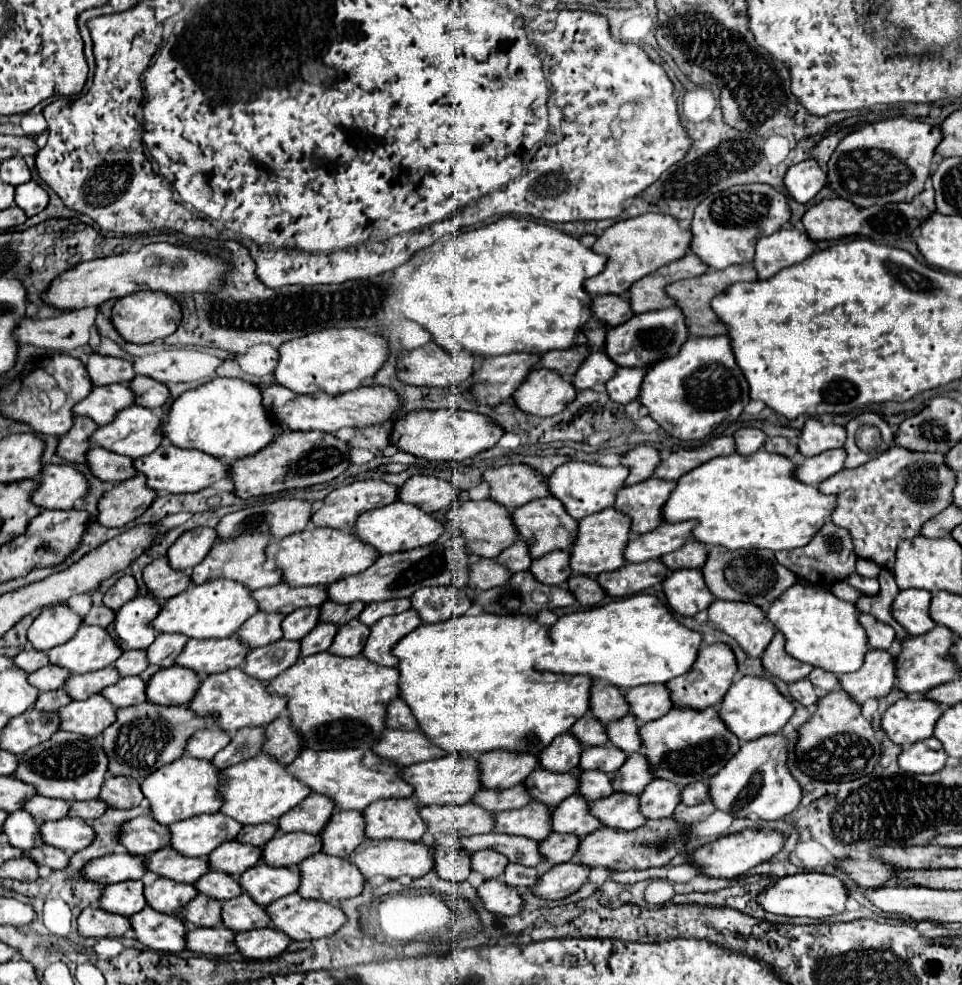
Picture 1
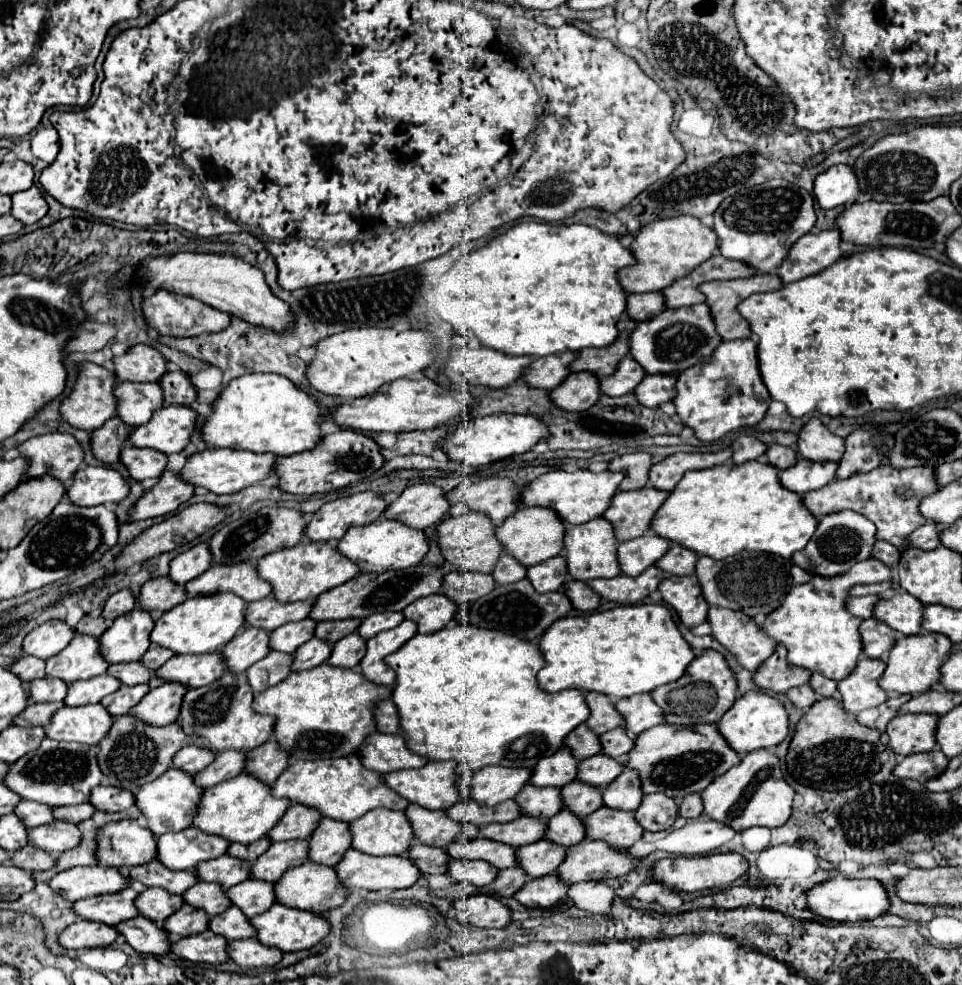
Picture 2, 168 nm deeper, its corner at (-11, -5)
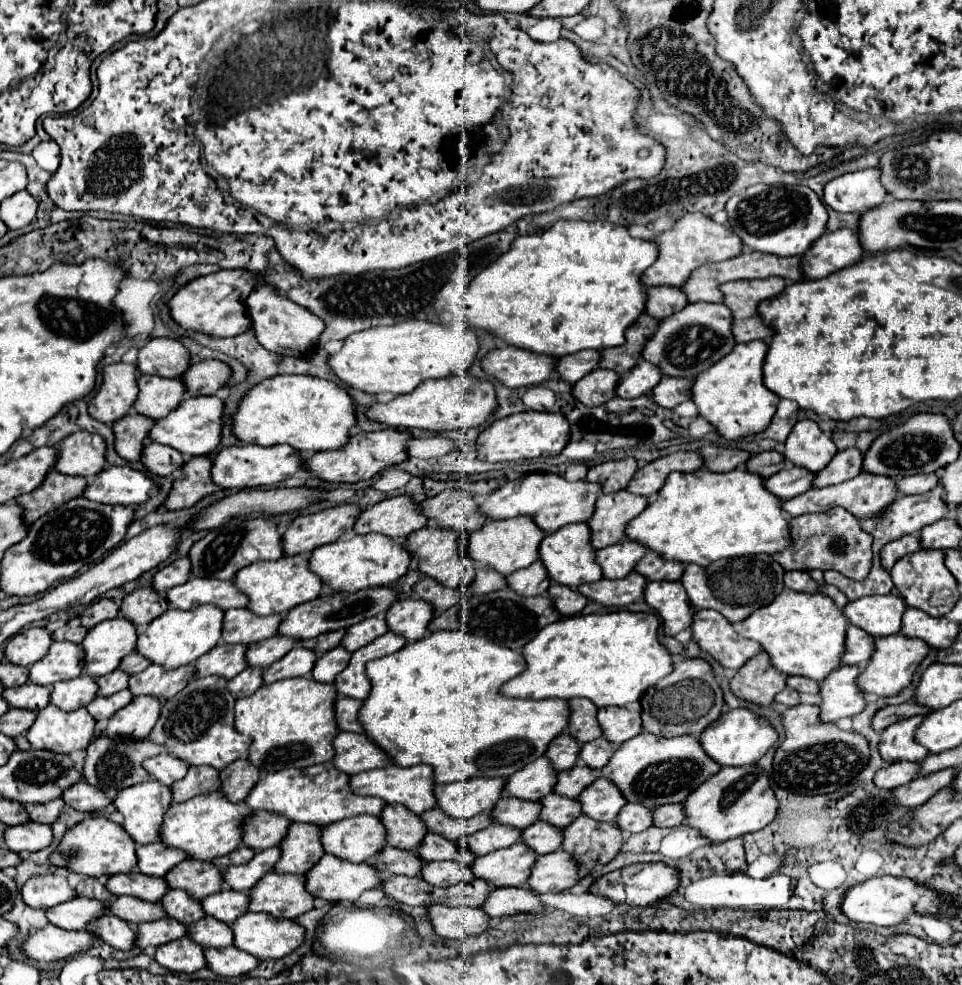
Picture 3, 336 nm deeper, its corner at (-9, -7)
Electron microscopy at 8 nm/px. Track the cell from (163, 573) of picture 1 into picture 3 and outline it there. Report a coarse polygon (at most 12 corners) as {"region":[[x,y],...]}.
{"region":[[138,588],[120,612],[134,626],[150,624],[168,610],[164,594]]}

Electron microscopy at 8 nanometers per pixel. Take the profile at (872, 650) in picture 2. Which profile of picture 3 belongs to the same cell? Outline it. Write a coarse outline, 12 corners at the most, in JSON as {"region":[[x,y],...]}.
{"region":[[860,628],[846,630],[842,664],[864,666],[874,638]]}

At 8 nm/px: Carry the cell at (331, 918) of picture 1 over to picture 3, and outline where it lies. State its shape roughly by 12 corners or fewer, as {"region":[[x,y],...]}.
{"region":[[264,912],[232,924],[234,946],[278,960],[304,942],[304,928]]}

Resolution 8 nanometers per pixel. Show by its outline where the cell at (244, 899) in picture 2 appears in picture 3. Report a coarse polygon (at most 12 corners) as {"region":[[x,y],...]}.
{"region":[[220,890],[200,906],[206,916],[234,922],[246,912],[248,894]]}

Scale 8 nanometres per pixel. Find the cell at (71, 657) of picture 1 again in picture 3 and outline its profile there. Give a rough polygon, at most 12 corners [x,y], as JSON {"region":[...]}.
{"region":[[54,642],[28,668],[30,682],[52,686],[82,672],[80,644]]}

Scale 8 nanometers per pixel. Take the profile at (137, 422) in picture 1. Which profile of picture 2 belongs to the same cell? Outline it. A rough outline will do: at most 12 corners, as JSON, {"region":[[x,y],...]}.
{"region":[[162,406],[132,430],[128,444],[164,454],[182,452],[196,414]]}

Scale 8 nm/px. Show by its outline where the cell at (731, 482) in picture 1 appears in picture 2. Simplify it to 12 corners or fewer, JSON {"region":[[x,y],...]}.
{"region":[[760,460],[686,472],[658,536],[791,557],[818,520]]}

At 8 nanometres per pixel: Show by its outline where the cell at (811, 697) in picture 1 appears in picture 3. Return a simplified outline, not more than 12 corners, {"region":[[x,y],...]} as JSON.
{"region":[[784,688],[776,694],[776,702],[786,706],[796,706],[800,694],[792,688]]}

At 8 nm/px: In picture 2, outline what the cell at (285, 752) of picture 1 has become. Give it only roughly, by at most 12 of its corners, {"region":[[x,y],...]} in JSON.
{"region":[[276,738],[246,754],[244,770],[266,784],[288,768]]}

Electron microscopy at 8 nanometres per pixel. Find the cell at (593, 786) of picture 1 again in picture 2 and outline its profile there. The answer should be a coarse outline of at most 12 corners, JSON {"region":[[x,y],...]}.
{"region":[[580,780],[562,788],[578,818],[604,806],[600,788]]}

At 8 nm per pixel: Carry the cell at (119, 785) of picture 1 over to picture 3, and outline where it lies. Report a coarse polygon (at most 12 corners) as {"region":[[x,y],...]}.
{"region":[[84,780],[70,786],[62,800],[80,812],[102,810],[102,790]]}

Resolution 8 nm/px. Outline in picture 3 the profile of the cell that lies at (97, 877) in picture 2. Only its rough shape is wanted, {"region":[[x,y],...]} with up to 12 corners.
{"region":[[64,874],[30,878],[20,888],[32,908],[74,898]]}

